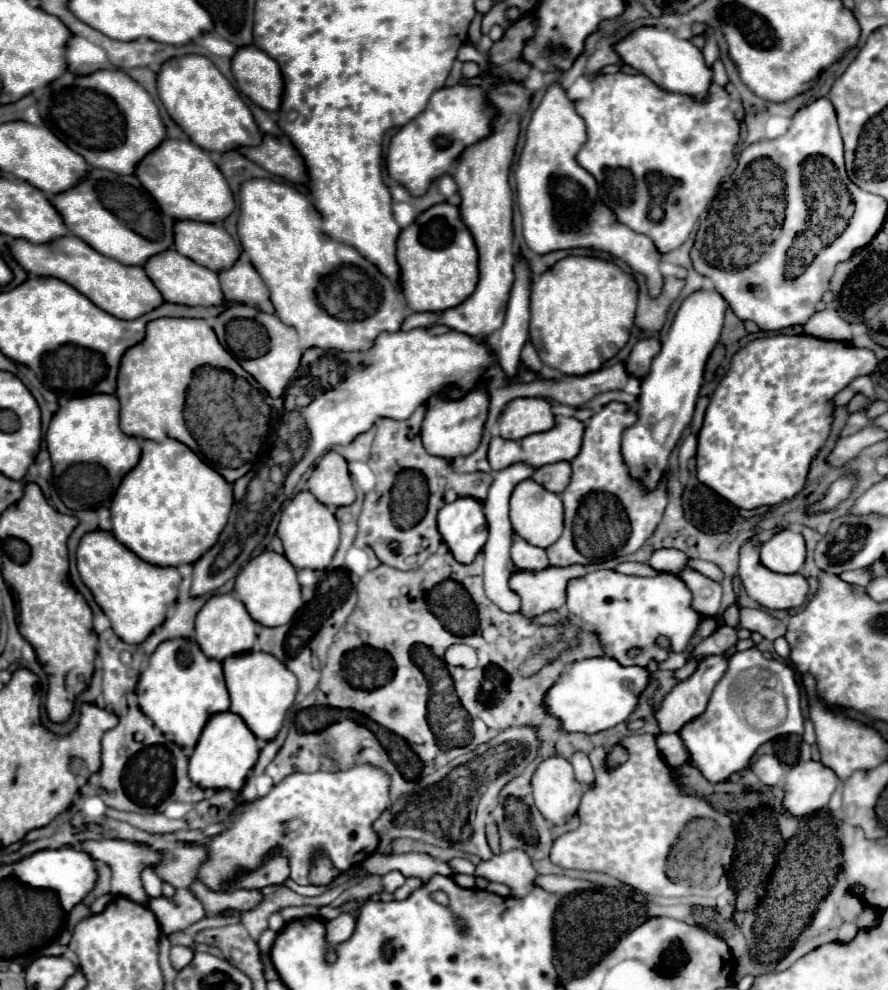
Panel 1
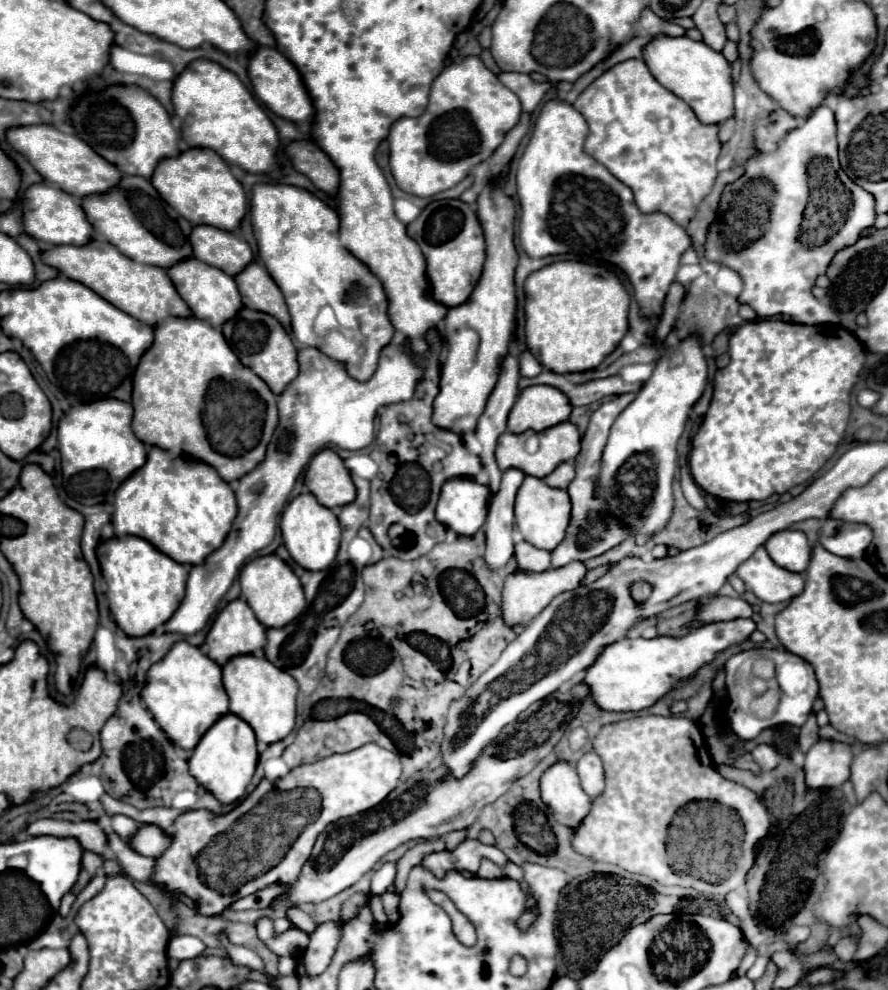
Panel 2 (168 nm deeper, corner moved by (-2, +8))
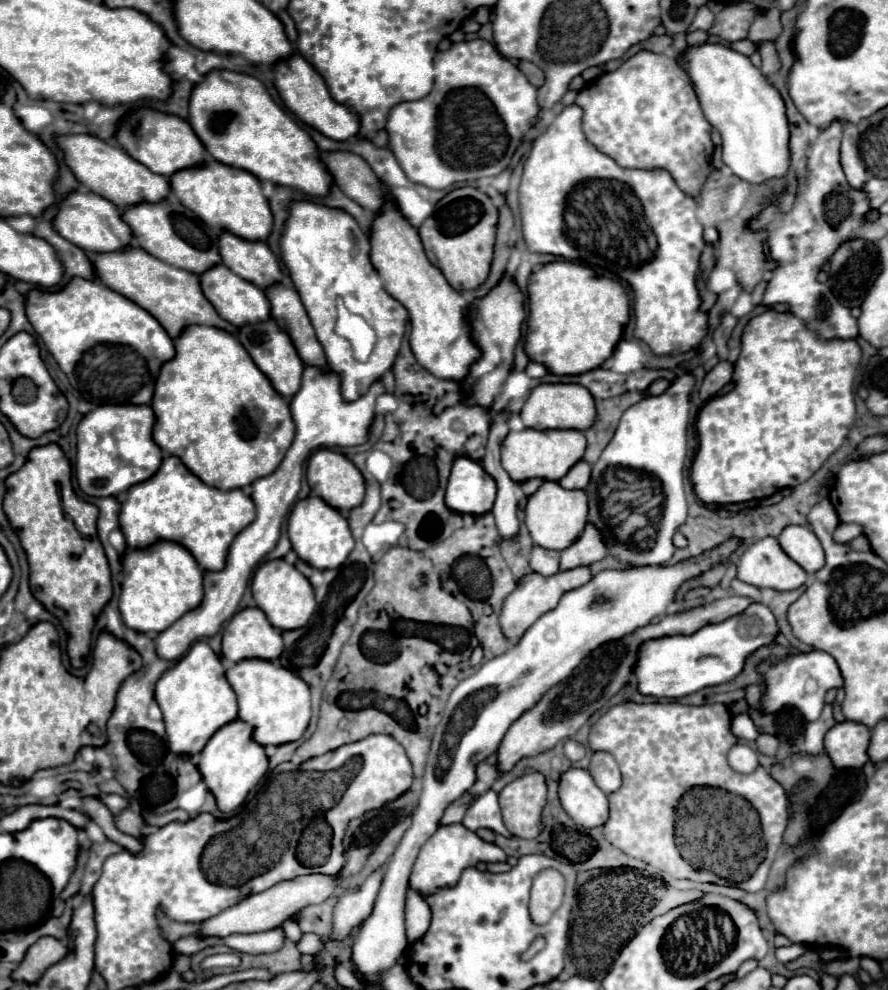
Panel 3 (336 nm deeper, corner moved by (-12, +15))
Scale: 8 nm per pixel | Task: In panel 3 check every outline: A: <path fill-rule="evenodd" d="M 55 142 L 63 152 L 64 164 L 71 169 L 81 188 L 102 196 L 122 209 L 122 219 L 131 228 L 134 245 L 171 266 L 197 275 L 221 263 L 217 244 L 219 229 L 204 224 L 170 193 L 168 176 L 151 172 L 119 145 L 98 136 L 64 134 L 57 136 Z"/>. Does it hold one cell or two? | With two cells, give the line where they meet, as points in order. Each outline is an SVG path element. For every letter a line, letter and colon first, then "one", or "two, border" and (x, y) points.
A: two, border (170, 193), (157, 201), (139, 201), (122, 209)

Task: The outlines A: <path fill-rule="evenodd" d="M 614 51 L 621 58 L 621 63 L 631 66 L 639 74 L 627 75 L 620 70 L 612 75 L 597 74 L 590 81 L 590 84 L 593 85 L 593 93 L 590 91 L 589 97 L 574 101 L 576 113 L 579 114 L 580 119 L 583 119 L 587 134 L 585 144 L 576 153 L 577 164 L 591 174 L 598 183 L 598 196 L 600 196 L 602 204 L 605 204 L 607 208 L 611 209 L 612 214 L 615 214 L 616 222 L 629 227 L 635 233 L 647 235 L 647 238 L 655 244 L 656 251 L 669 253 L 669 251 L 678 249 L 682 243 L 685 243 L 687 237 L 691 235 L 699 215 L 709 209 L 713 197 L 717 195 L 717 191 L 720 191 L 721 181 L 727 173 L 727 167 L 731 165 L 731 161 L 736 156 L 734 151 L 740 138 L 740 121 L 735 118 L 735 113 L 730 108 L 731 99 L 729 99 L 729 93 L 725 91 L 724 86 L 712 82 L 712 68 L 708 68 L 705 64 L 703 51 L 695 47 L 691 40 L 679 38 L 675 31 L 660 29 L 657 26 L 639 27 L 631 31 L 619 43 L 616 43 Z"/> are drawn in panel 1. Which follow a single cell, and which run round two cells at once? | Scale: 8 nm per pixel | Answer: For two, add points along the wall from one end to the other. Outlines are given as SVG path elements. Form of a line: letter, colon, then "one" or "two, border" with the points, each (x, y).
A: two, border (639, 74), (648, 76), (666, 90), (688, 94), (696, 100), (703, 98), (712, 82)

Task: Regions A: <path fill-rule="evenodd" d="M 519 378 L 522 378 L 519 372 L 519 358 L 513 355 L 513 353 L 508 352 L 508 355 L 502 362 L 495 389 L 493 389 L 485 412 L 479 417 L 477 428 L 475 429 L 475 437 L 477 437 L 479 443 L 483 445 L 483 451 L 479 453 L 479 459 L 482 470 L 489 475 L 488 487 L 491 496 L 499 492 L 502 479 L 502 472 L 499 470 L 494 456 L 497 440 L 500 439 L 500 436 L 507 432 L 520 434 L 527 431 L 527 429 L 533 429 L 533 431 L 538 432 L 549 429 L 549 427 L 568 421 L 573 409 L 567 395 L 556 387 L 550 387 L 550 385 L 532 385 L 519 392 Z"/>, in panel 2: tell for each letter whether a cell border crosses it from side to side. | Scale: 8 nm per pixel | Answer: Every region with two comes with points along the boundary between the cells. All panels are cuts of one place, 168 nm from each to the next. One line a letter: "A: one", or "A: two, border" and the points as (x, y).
A: two, border (519, 392), (507, 416), (506, 426), (508, 431)

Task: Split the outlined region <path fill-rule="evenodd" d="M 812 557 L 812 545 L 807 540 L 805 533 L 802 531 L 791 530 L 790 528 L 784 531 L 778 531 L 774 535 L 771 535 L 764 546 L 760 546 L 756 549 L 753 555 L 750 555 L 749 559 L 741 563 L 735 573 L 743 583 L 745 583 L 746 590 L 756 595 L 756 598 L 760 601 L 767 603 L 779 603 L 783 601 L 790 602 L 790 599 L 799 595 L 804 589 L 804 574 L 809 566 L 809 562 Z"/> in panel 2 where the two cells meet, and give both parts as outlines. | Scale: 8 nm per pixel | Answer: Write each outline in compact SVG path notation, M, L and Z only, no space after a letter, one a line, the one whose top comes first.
M778 531L764 543L775 564L792 573L805 574L812 557L812 545L802 531Z
M760 546L756 549L749 559L737 567L735 573L745 583L746 590L756 595L758 600L767 603L790 602L790 599L799 595L804 589L804 574L792 573L792 571L786 571L783 567L779 567L769 557L765 546Z

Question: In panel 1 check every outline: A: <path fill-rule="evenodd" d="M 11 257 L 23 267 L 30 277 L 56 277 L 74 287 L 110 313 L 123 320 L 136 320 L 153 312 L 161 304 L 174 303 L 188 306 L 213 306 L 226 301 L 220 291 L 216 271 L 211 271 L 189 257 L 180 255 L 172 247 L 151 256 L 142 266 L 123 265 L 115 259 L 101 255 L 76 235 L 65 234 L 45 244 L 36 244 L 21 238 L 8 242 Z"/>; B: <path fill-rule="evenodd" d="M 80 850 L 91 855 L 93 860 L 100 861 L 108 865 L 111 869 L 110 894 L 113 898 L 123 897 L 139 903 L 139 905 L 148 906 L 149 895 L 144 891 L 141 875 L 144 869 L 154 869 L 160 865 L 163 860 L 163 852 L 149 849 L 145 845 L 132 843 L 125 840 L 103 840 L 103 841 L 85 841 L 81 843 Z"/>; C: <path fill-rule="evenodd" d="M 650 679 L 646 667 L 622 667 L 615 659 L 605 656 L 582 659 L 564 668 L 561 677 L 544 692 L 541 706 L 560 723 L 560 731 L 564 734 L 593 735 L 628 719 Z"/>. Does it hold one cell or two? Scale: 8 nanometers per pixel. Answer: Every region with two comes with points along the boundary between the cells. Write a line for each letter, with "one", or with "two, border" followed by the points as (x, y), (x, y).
A: two, border (142, 266), (144, 273), (164, 301)
B: one
C: one

